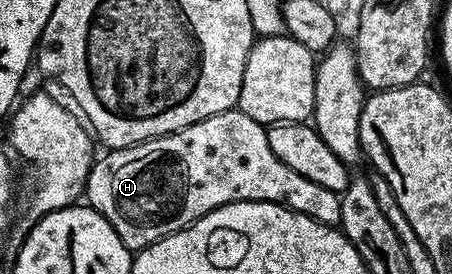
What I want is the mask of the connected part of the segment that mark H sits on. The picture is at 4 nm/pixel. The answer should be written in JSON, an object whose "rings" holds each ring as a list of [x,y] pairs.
{"rings":[[[240,108],[219,112],[162,138],[153,138],[123,150],[109,150],[106,155],[106,158],[98,157],[94,161],[89,179],[85,181],[84,197],[88,205],[113,225],[123,244],[133,252],[150,246],[163,236],[179,232],[192,221],[199,221],[212,207],[244,199],[277,198],[278,201],[296,206],[299,211],[315,216],[324,226],[336,227],[341,221],[338,191],[332,185],[324,186],[324,181],[307,180],[307,176],[299,176],[295,168],[287,168],[287,164],[283,164],[283,160],[271,152],[266,127],[251,120],[251,116],[247,116]]]}

